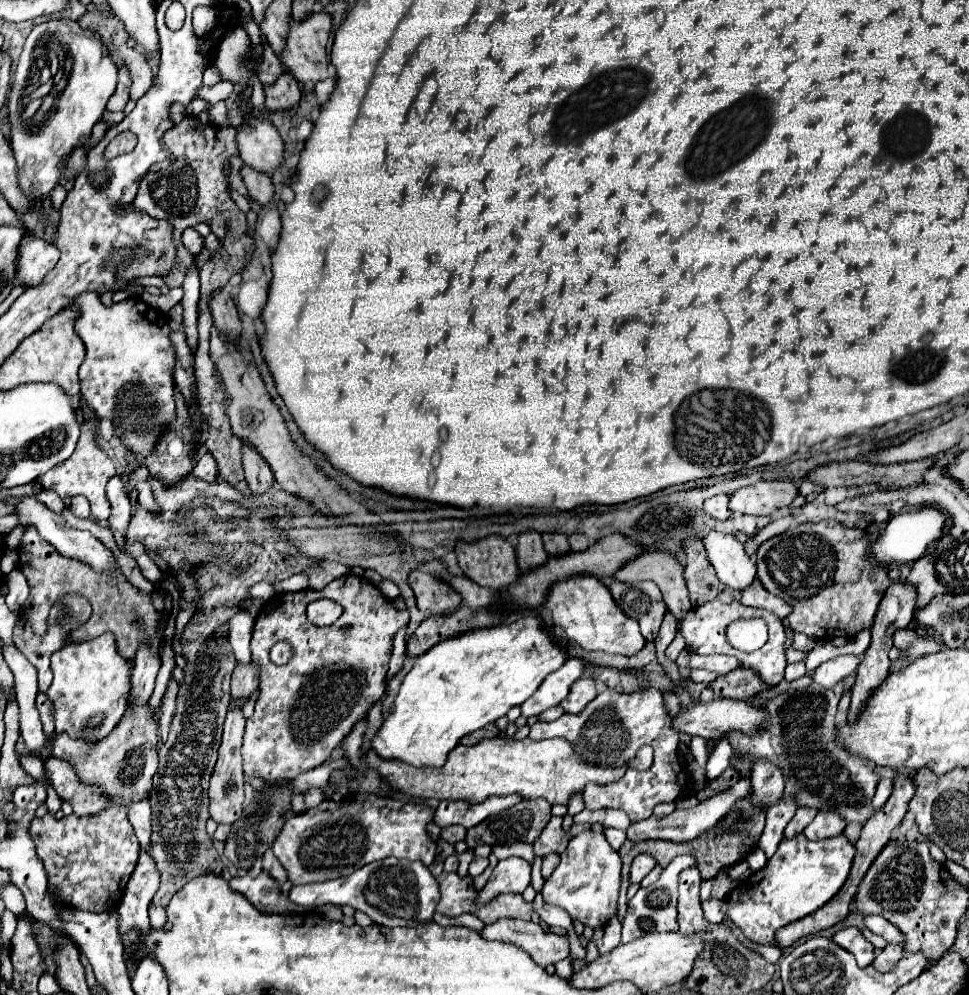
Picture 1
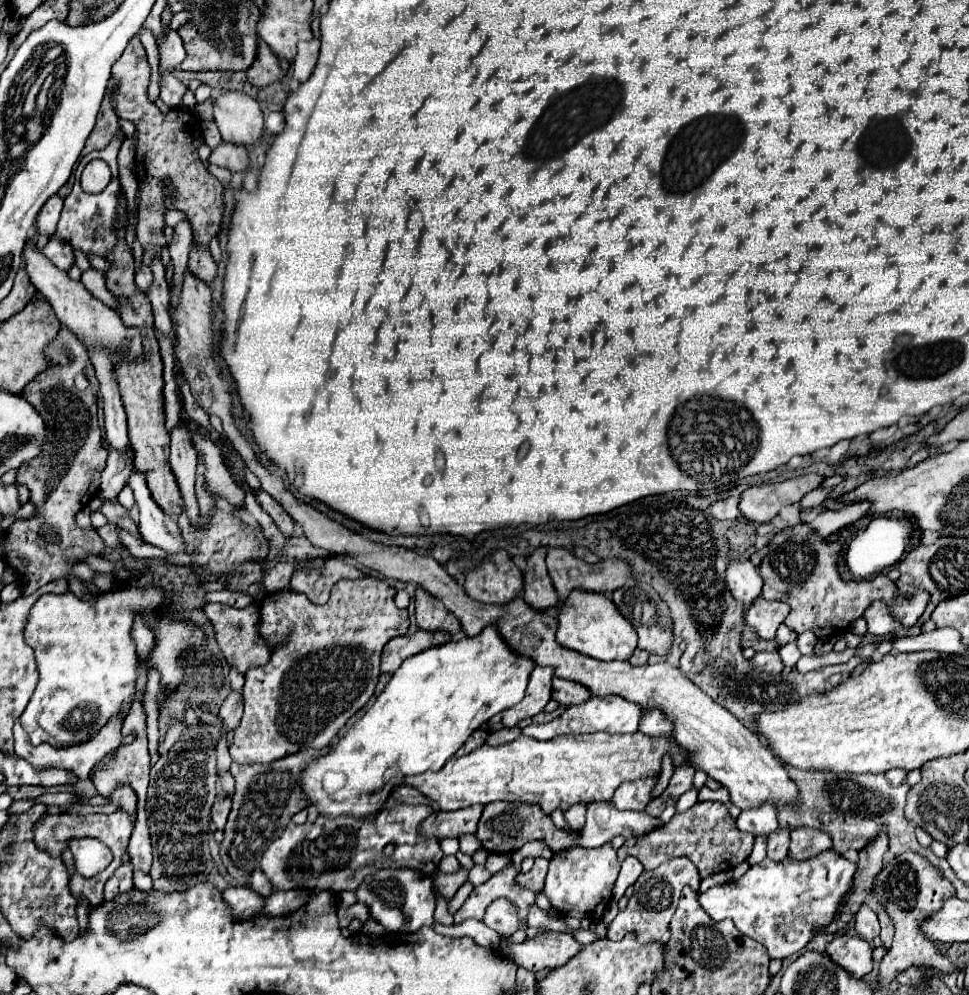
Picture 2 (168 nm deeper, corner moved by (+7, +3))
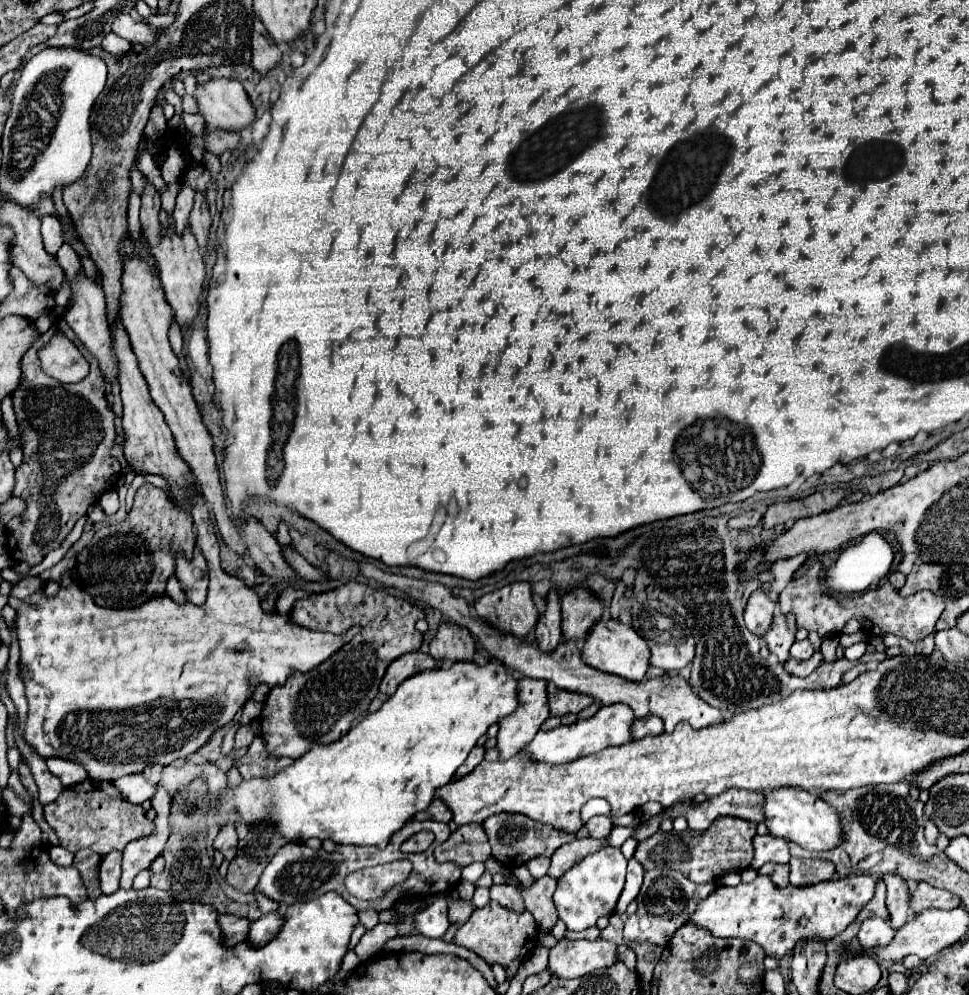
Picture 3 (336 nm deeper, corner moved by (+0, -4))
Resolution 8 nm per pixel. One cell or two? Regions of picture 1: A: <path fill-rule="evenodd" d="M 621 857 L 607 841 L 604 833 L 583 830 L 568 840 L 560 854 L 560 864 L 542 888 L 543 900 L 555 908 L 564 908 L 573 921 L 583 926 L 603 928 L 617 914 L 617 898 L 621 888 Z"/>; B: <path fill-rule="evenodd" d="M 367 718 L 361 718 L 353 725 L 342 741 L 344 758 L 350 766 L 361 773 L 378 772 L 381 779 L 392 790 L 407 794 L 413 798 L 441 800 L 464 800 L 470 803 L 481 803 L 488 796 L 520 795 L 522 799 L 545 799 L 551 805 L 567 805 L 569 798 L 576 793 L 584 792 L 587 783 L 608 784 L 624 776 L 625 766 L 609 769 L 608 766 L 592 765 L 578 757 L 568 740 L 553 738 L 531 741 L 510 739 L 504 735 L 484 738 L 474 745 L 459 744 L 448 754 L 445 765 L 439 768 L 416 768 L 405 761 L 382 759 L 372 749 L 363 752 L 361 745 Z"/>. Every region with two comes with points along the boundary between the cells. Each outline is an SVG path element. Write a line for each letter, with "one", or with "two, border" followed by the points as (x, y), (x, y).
A: one
B: one

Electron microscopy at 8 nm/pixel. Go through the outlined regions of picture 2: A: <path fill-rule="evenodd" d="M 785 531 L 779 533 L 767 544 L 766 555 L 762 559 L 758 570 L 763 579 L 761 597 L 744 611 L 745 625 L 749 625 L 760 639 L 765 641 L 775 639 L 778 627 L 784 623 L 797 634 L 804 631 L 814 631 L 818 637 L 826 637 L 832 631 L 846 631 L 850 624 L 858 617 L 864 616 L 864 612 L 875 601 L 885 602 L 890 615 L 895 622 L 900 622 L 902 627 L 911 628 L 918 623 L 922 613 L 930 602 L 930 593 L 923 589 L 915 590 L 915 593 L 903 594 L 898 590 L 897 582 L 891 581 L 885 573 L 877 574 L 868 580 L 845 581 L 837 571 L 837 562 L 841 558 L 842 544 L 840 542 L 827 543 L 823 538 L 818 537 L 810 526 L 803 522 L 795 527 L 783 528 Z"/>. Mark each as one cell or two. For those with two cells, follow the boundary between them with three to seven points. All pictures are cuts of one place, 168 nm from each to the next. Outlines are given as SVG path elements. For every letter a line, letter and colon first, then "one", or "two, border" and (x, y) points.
A: two, border (761, 596), (766, 599), (782, 600), (789, 607), (783, 622)

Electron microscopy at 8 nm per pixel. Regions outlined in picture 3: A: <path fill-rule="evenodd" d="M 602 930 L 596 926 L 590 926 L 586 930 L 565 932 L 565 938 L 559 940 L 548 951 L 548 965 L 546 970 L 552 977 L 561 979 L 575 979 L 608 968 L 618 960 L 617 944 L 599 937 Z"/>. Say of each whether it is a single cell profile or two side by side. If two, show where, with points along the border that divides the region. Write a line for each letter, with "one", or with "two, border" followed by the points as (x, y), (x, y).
A: two, border (565, 937), (573, 939), (594, 939), (599, 937)

